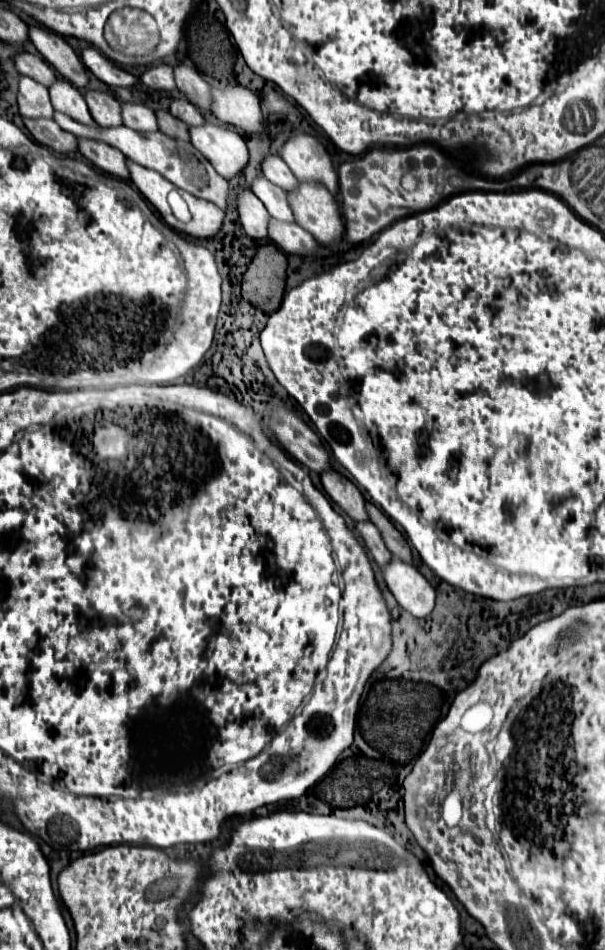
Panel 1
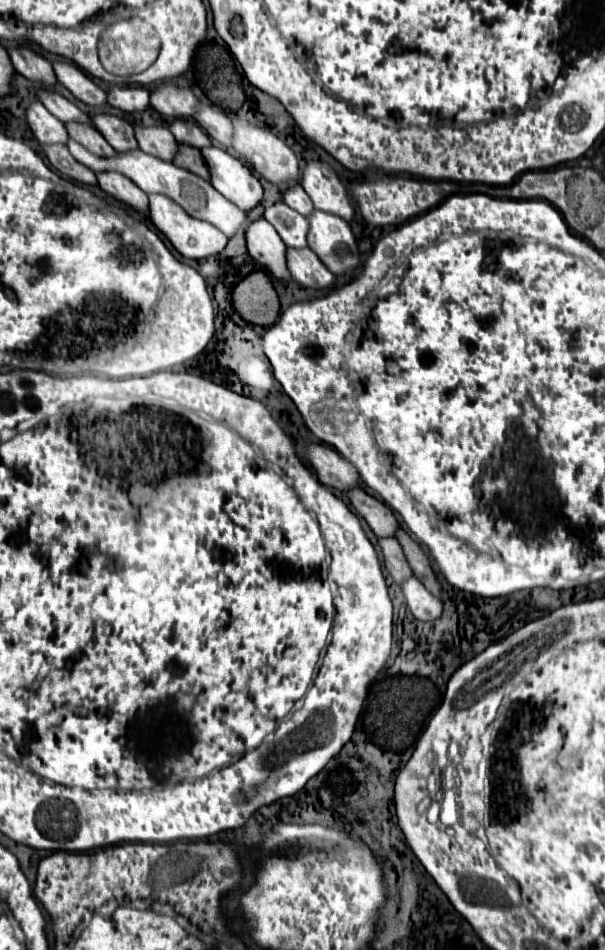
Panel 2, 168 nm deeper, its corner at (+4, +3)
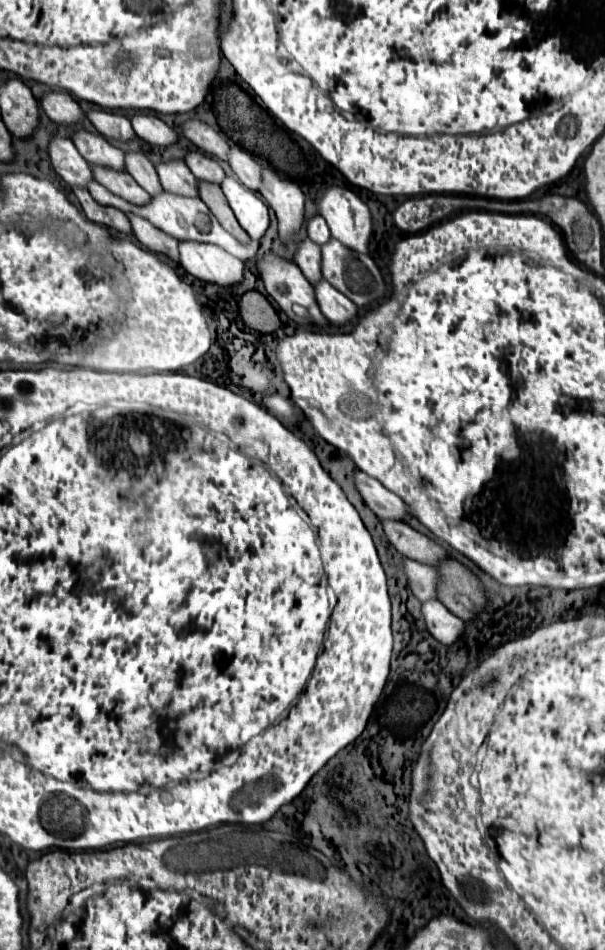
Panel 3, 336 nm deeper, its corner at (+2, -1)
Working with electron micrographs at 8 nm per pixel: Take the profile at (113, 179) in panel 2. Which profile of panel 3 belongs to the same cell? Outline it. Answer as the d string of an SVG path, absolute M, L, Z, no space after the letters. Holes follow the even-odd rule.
M129 216L129 220L131 220L133 232L135 232L137 240L141 242L141 246L145 246L147 250L157 250L157 254L165 254L165 258L179 264L177 240L163 234L161 230L157 230L155 226L151 226L147 220L143 220L139 216Z

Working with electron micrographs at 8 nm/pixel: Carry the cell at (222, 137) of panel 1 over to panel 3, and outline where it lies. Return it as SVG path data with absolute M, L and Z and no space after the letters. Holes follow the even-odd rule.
M225 178L223 184L223 194L229 200L231 210L235 212L235 218L239 220L241 228L253 238L261 240L269 228L269 208L263 202L259 194L253 194L249 188L245 188L241 182L235 178Z

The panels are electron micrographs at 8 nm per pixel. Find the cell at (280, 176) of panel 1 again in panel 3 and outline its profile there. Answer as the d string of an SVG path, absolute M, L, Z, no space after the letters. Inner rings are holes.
M313 216L313 218L307 222L307 236L309 236L317 246L323 246L325 242L329 242L329 240L331 240L331 234L329 234L329 226L327 226L325 218Z

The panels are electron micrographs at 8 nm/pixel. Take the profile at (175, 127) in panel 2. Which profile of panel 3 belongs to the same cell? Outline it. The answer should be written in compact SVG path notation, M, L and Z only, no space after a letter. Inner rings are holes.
M191 152L185 156L185 164L189 166L189 170L193 172L193 176L201 182L213 182L213 184L221 184L225 178L223 168L219 166L217 160L213 160L211 156L203 154L203 152Z

